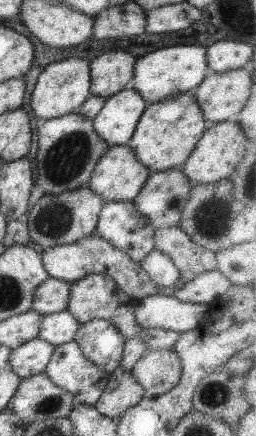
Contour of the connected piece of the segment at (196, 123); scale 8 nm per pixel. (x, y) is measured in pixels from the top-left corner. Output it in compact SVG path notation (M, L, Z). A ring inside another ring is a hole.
M188 90L183 94L150 104L139 117L127 146L149 172L180 169L201 138L208 123L204 120L193 94L193 90Z

